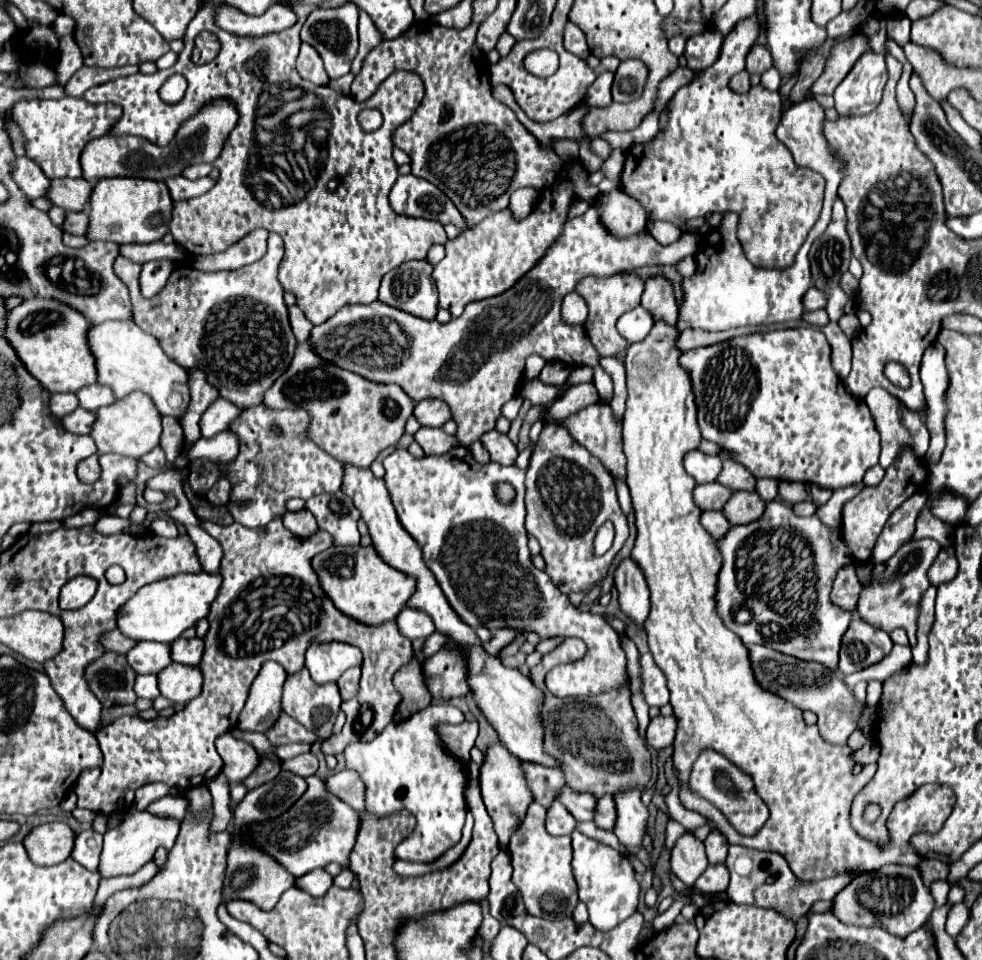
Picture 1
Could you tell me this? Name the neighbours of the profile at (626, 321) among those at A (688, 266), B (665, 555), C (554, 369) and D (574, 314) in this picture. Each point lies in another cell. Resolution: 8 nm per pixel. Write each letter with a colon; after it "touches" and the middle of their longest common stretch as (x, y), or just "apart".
A: apart
B: touches (644, 337)
C: apart
D: apart

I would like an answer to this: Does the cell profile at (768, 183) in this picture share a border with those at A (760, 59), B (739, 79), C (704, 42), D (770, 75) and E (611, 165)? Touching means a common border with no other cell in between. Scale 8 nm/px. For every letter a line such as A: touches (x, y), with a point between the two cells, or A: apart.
A: touches (746, 55)
B: touches (732, 89)
C: touches (715, 60)
D: touches (767, 89)
E: touches (623, 164)

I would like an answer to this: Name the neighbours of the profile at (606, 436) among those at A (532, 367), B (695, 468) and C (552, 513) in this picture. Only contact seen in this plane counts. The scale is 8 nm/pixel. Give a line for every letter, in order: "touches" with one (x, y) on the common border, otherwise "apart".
A: apart
B: apart
C: touches (586, 449)

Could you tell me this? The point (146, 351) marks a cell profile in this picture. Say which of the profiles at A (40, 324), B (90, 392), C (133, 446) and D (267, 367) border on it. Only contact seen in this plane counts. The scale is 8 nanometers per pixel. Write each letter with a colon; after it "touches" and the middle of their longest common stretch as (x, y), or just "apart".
A: touches (91, 354)
B: touches (109, 387)
C: touches (144, 394)
D: touches (159, 345)

